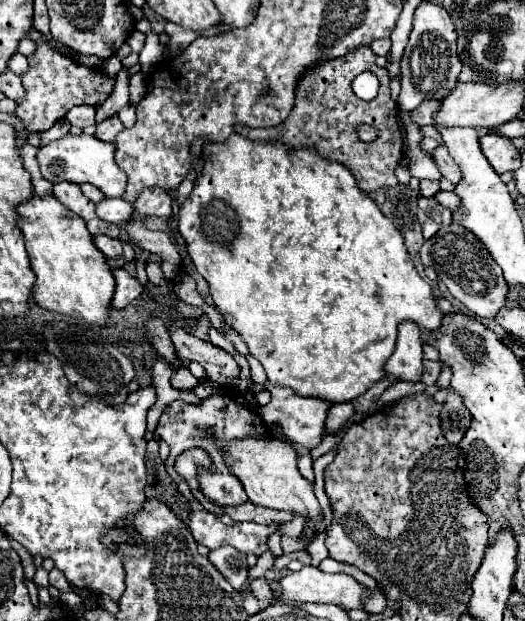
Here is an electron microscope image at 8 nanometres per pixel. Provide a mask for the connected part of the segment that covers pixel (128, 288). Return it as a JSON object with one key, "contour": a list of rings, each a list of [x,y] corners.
{"contour":[[[115,268],[113,276],[117,280],[115,296],[113,296],[113,308],[125,308],[129,302],[139,298],[143,294],[143,286],[135,276],[131,276],[125,268]]]}

